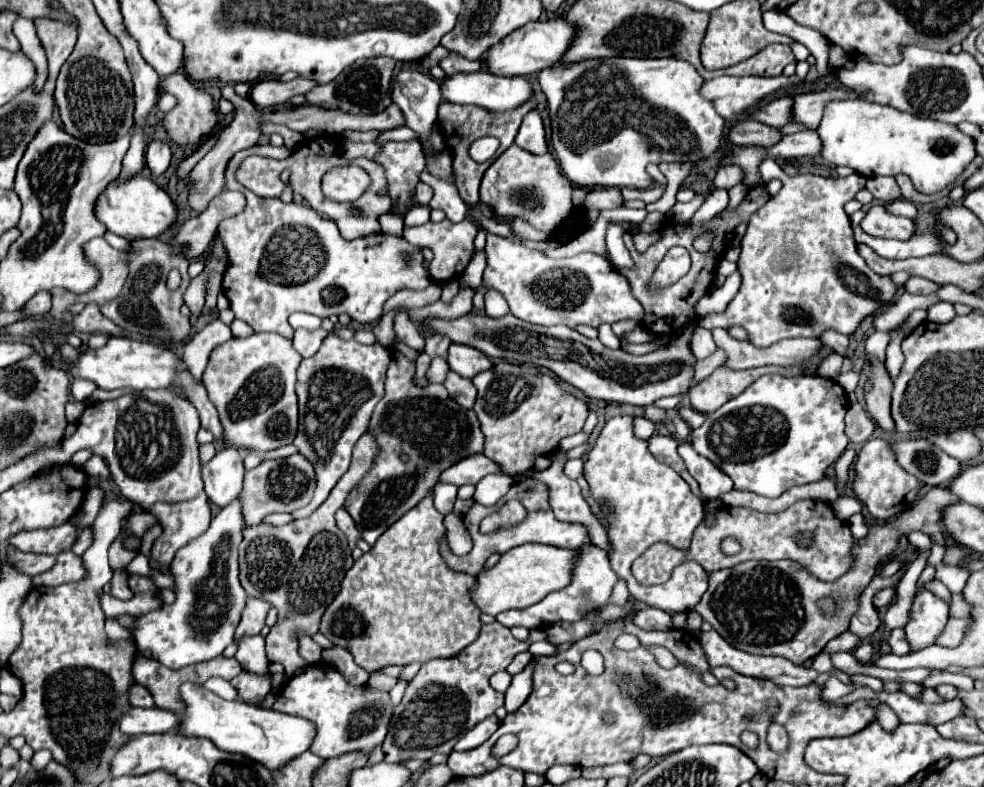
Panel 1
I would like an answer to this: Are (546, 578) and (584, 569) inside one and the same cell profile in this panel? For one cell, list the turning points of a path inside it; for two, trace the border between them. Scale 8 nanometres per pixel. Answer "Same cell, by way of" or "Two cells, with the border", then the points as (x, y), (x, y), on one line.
Two cells, with the border (503, 612), (531, 607), (536, 603), (542, 602), (542, 599), (545, 599), (550, 593), (561, 591), (570, 585), (576, 559), (581, 556), (580, 549)

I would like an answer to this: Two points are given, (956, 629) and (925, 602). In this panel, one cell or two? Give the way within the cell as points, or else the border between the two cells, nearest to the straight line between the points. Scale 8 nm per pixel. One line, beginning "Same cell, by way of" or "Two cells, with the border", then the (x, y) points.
Two cells, with the border (937, 644), (939, 636), (942, 635), (942, 633), (945, 631), (946, 625), (948, 624), (948, 621), (951, 618)

